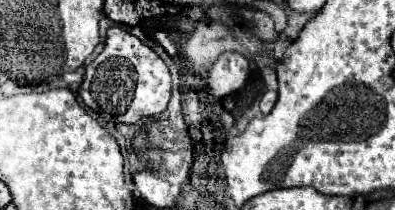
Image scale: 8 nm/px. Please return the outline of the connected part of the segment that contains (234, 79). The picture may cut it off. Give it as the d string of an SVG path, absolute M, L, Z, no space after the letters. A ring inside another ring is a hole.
M223 52L209 68L209 90L215 96L241 91L249 79L249 60L239 52Z

